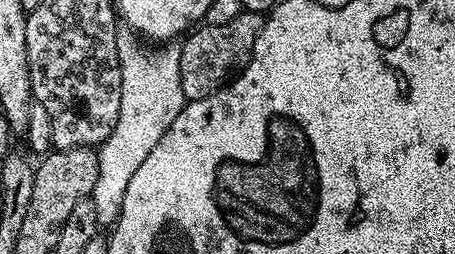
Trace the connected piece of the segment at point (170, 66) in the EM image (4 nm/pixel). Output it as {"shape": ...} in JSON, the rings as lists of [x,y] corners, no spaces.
{"shape":[[[127,27],[117,32],[115,46],[118,47],[118,63],[122,71],[122,107],[114,131],[99,146],[98,182],[91,196],[96,205],[98,224],[102,227],[115,224],[134,171],[138,171],[146,155],[158,147],[158,139],[166,135],[170,123],[178,119],[186,104],[180,74],[180,45],[164,43],[144,49],[143,44],[145,42]]]}

